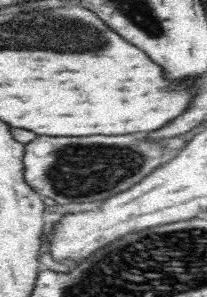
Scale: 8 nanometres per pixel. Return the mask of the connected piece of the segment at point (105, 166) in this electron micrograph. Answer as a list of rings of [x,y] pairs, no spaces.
[[[148,134],[118,136],[38,136],[26,144],[23,156],[24,179],[34,192],[49,196],[58,204],[100,202],[132,188],[162,165],[162,156],[169,149]]]

